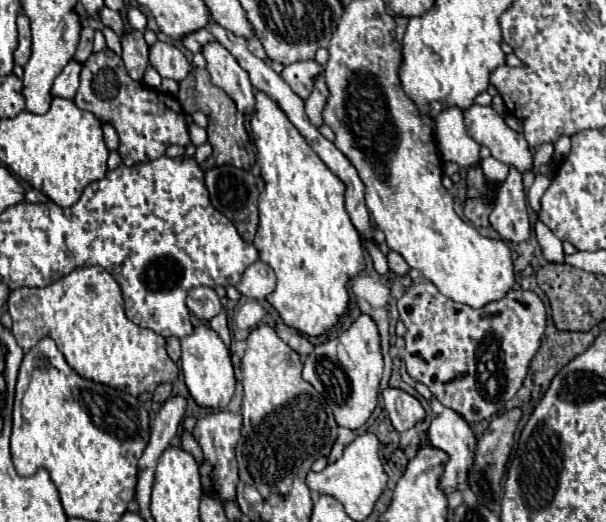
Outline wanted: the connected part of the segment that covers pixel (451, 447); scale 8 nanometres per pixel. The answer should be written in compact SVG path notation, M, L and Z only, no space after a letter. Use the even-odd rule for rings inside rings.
M435 398L431 400L429 406L431 406L433 412L435 412L435 418L433 418L433 422L431 422L429 436L427 436L427 438L429 438L429 444L435 446L435 448L439 448L439 450L443 450L443 452L449 456L449 460L445 462L445 470L443 470L443 474L441 474L441 480L439 480L439 488L441 488L445 494L453 494L453 492L457 492L457 490L463 492L463 490L469 488L469 486L467 486L467 474L469 474L469 470L471 470L471 462L475 460L475 444L477 444L477 440L475 440L475 436L473 436L469 424L467 424L457 412L445 408L445 406L439 404Z

